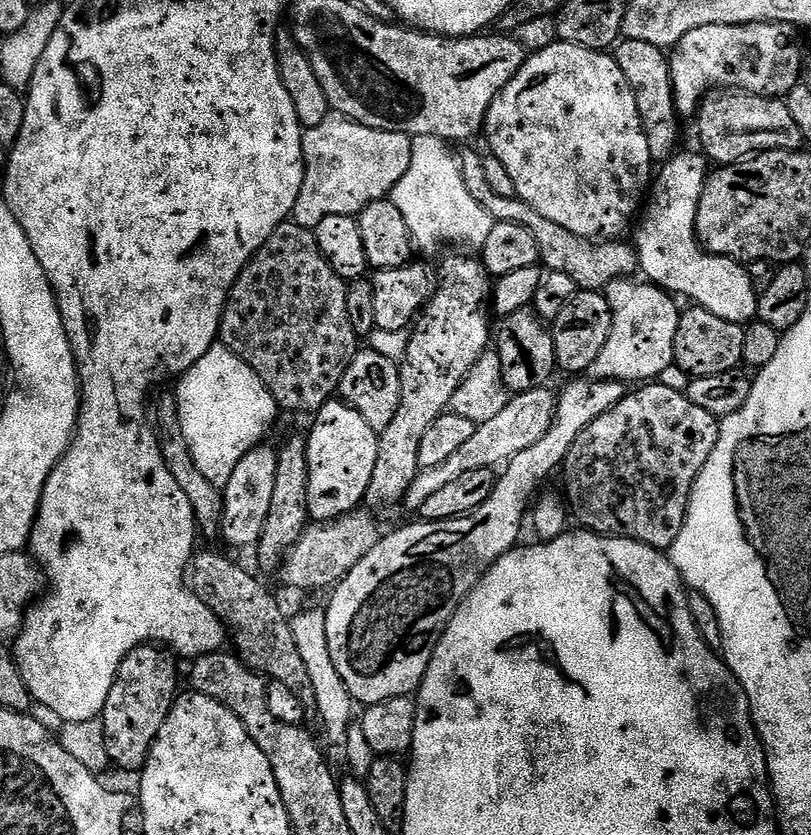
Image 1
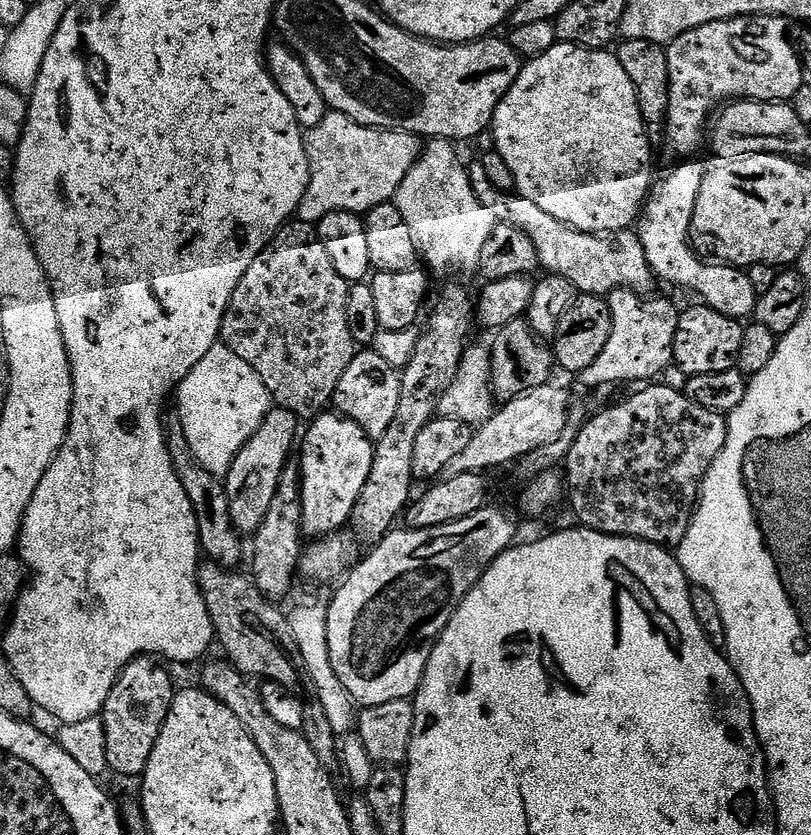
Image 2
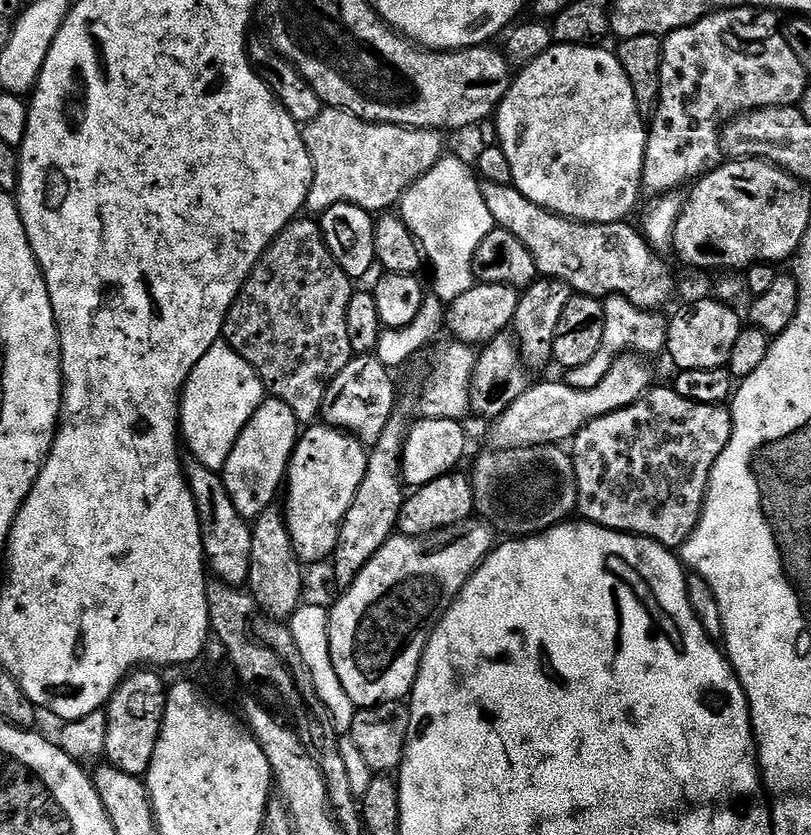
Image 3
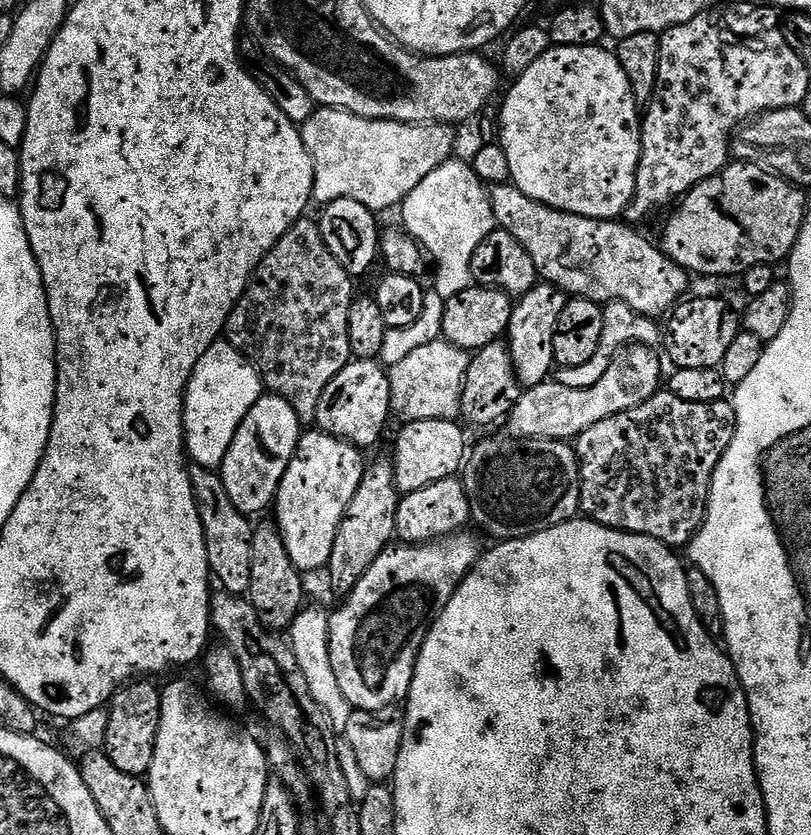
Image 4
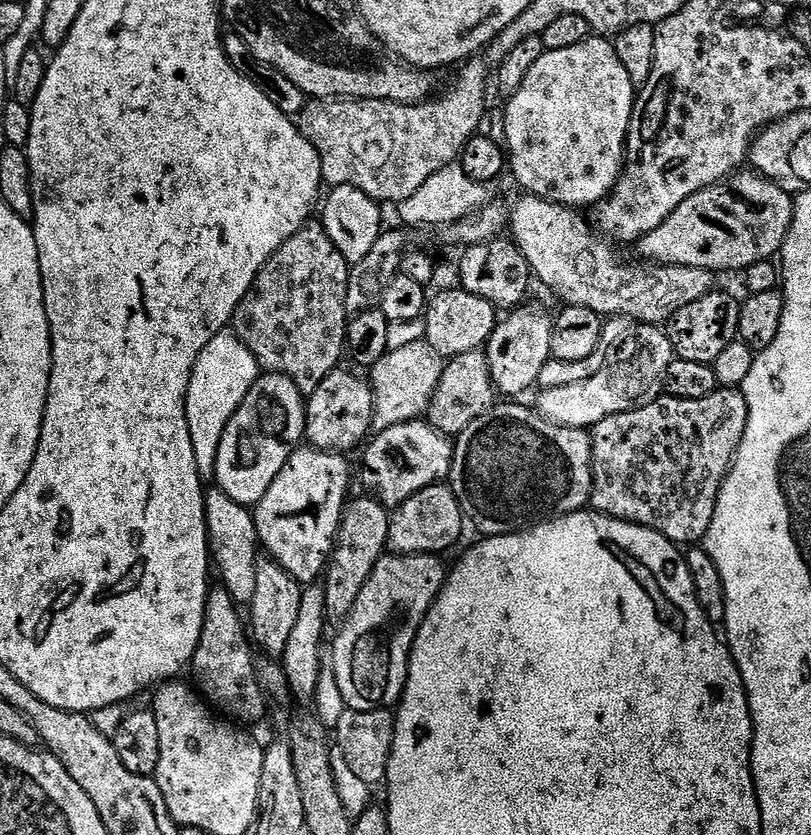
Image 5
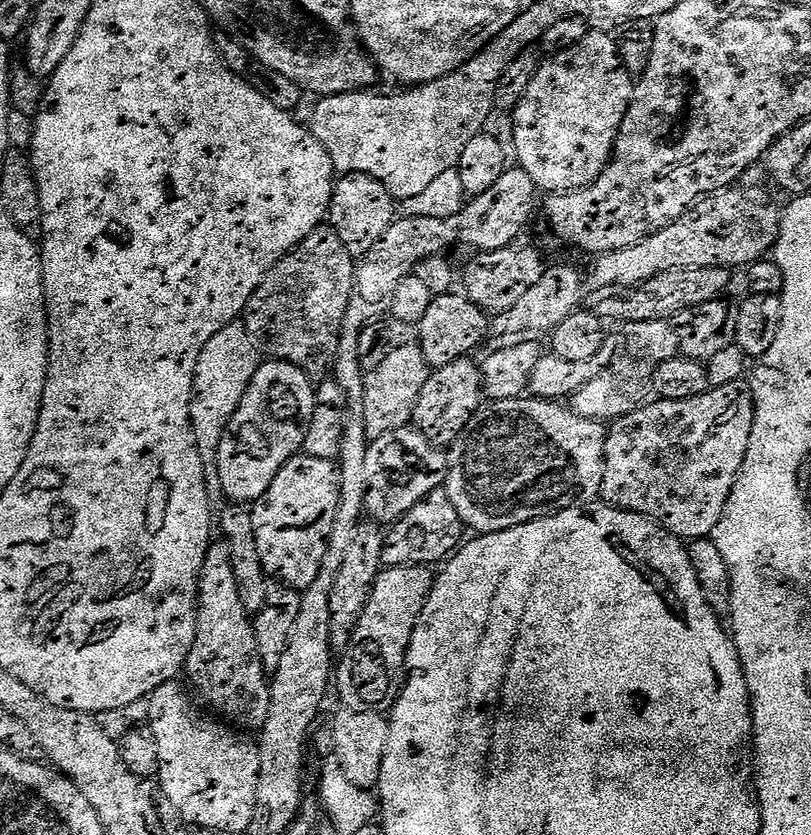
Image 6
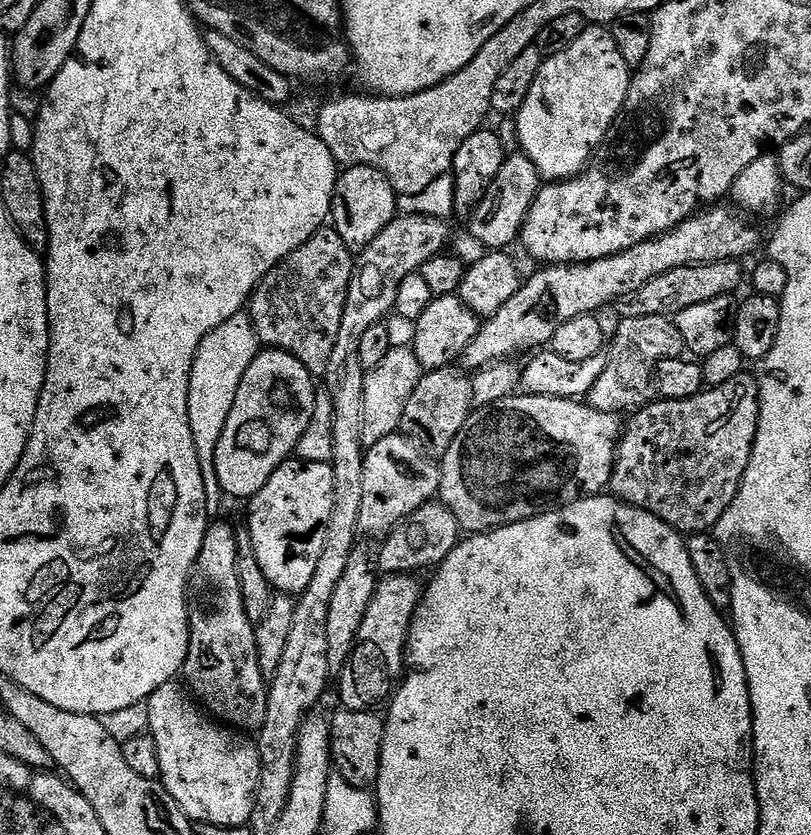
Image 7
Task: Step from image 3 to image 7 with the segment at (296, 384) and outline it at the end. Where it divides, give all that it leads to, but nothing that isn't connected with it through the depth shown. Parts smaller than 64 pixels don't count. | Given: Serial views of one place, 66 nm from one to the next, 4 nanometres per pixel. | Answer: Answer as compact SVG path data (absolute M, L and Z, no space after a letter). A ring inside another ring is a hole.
M321 230L309 238L301 248L294 250L277 267L273 268L262 281L262 293L264 301L260 308L272 321L268 329L263 329L262 340L268 346L288 352L291 356L297 356L309 372L324 374L328 371L328 363L332 357L334 346L338 342L338 332L342 326L343 314L346 310L347 296L354 281L354 263L352 264L353 249L345 244L344 239L335 234L329 234Z

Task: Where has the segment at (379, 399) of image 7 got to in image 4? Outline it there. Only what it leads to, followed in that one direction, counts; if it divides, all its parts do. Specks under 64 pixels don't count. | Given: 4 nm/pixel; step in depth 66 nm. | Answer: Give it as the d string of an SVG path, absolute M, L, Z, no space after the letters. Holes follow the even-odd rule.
M443 338L421 346L387 369L393 415L401 421L453 420L459 417L464 374L471 355Z

